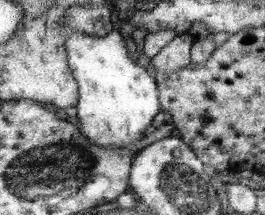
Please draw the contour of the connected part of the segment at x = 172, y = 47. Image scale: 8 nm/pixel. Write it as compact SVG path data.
M175 36L157 55L150 58L151 67L155 68L157 73L174 72L186 68L192 62L191 45L193 45L193 36Z

